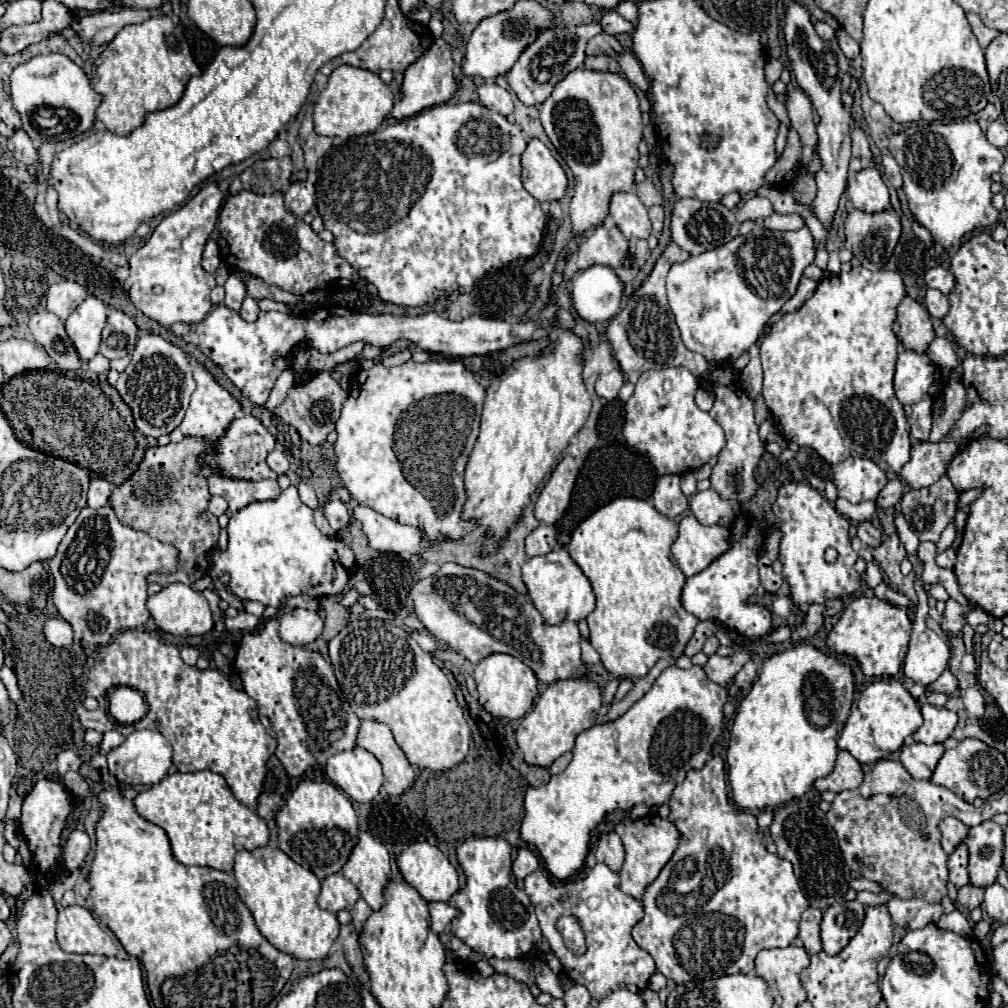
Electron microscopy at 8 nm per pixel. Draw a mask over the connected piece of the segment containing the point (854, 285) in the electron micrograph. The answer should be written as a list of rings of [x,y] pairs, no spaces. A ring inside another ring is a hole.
[[[857,266],[849,272],[823,278],[815,294],[799,310],[783,314],[773,322],[771,334],[761,342],[763,398],[783,438],[800,447],[813,448],[829,464],[839,464],[849,456],[865,456],[877,460],[877,466],[887,474],[901,472],[911,458],[911,440],[903,406],[893,392],[899,340],[891,326],[903,298],[905,286],[897,272],[871,272]]]

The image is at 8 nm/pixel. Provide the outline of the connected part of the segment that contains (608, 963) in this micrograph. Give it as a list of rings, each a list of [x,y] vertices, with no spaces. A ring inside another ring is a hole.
[[[597,864],[585,878],[567,882],[553,882],[547,870],[539,868],[525,878],[525,892],[535,906],[543,936],[563,964],[563,972],[569,980],[577,984],[585,982],[595,1000],[603,1000],[617,988],[627,988],[631,992],[641,992],[647,988],[649,978],[655,974],[655,962],[631,936],[633,926],[643,918],[643,906],[639,900],[625,896],[619,890],[619,874],[609,870],[607,864]],[[561,916],[575,916],[579,920],[587,940],[587,952],[579,958],[573,958],[555,928]]]

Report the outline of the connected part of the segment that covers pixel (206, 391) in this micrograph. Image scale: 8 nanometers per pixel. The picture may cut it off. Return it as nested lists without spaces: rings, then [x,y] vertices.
[[[201,364],[195,368],[195,382],[197,388],[179,428],[185,436],[217,440],[217,436],[221,436],[229,426],[229,420],[241,414],[241,404],[223,386],[219,386],[219,382]]]

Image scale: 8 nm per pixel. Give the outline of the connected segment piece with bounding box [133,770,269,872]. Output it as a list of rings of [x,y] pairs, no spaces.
[[[211,770],[193,774],[167,774],[159,784],[139,792],[133,804],[145,820],[161,826],[167,832],[175,860],[185,866],[197,864],[231,872],[233,858],[237,854],[237,840],[251,842],[253,850],[269,842],[265,820],[241,804],[231,794],[225,778]]]

